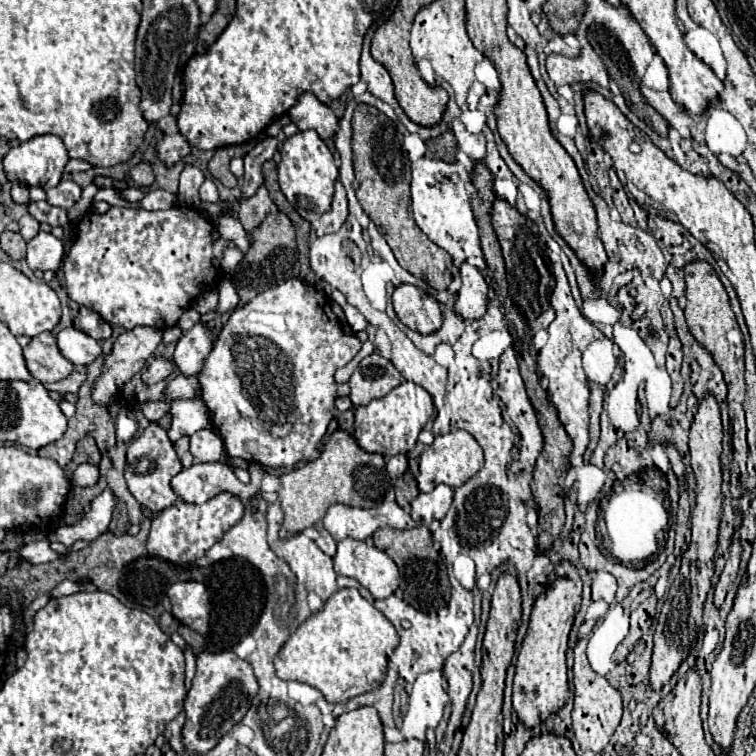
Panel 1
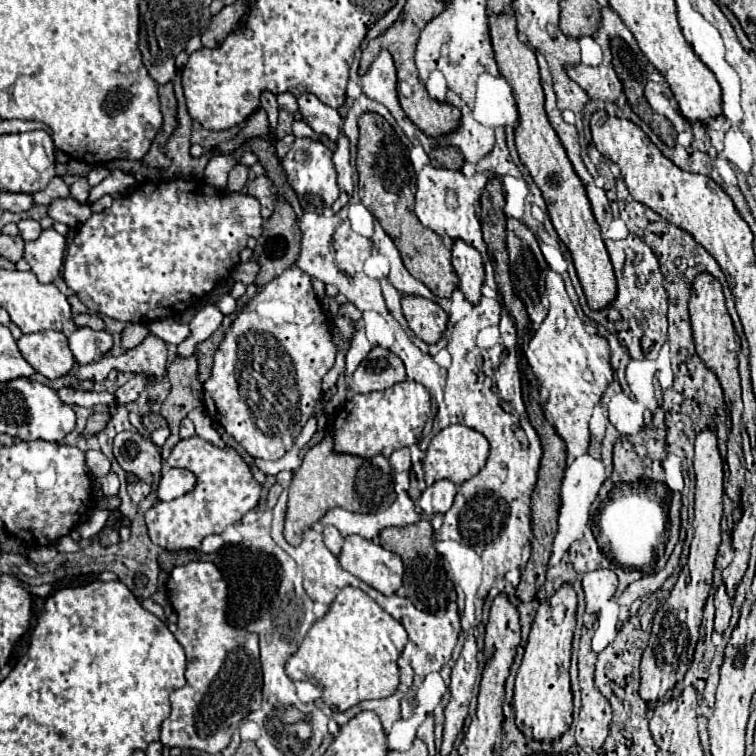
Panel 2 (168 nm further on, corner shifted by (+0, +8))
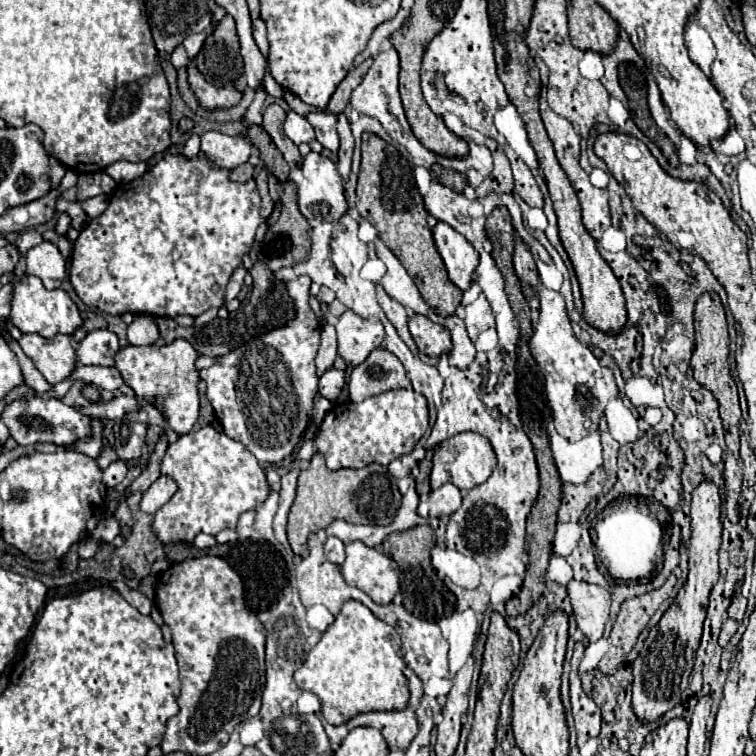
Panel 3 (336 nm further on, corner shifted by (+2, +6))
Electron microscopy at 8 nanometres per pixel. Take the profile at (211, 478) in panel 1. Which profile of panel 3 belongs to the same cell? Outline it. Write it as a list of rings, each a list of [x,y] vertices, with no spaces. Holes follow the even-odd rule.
[[[160,476],[160,478],[144,492],[144,498],[142,498],[142,502],[140,502],[142,512],[154,514],[160,506],[164,506],[164,504],[172,498],[174,492],[176,492],[176,482],[174,482],[174,478]]]

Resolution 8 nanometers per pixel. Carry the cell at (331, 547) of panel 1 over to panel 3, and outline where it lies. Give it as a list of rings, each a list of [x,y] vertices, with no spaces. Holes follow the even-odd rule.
[[[328,536],[326,544],[324,544],[324,552],[332,564],[340,566],[344,562],[344,542],[338,540],[336,536]]]

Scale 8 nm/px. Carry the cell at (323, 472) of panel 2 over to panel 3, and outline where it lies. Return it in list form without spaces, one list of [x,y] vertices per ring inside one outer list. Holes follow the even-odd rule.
[[[316,452],[310,466],[300,472],[296,500],[288,514],[288,542],[298,556],[309,554],[306,548],[308,534],[326,528],[332,520],[342,518],[352,524],[388,524],[396,516],[398,502],[394,502],[390,474],[382,464],[368,464],[364,468],[328,470],[324,456]]]

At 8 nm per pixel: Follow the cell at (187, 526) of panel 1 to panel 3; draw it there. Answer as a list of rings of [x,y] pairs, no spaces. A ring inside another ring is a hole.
[[[204,426],[198,432],[184,434],[176,442],[172,442],[162,460],[162,472],[178,482],[178,492],[154,514],[152,520],[152,532],[162,544],[174,544],[174,542],[192,544],[198,532],[216,536],[224,528],[234,528],[240,514],[254,510],[270,494],[266,474],[256,462],[256,458],[250,454],[250,450],[242,442],[232,440],[226,434],[218,434],[212,426]]]

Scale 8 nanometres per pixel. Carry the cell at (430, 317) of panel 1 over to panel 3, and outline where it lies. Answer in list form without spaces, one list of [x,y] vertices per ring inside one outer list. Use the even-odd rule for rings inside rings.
[[[422,314],[410,316],[408,328],[420,352],[428,356],[440,356],[444,352],[450,352],[452,342],[450,342],[448,328],[442,328],[440,324],[432,322],[430,318],[424,318]]]

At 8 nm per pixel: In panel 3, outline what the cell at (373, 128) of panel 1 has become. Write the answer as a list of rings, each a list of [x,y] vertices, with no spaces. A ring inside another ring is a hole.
[[[364,132],[362,138],[356,208],[362,218],[376,226],[378,238],[400,258],[400,262],[404,262],[408,274],[416,278],[416,286],[420,286],[420,294],[424,294],[424,300],[432,306],[432,310],[436,310],[440,316],[454,314],[462,300],[462,290],[450,282],[446,266],[436,250],[432,230],[428,226],[428,214],[412,174],[412,164],[392,144],[384,142],[372,132]]]

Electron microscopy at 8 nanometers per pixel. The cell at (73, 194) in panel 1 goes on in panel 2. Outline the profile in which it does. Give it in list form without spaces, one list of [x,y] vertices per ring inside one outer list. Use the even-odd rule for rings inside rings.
[[[80,178],[78,182],[74,182],[70,186],[70,192],[72,192],[72,198],[76,198],[78,202],[86,202],[90,194],[90,186],[86,178]]]

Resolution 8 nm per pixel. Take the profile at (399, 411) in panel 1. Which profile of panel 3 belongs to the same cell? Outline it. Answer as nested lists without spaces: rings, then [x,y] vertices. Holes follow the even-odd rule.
[[[398,388],[398,390],[388,390],[378,396],[370,396],[364,402],[348,402],[342,406],[332,408],[316,436],[316,446],[326,458],[326,466],[330,470],[340,470],[340,468],[364,468],[372,462],[378,462],[382,466],[390,464],[394,458],[402,454],[410,454],[414,444],[424,436],[428,430],[428,406],[426,398],[422,394],[416,394],[412,388]]]

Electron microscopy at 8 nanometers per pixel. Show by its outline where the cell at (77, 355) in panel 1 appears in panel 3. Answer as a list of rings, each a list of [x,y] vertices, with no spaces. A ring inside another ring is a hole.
[[[92,330],[82,342],[78,342],[76,358],[86,366],[114,366],[114,354],[118,352],[118,338],[110,330]]]

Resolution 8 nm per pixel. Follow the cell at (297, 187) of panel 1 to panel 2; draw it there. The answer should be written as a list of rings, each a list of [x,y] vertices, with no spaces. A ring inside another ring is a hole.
[[[296,138],[290,152],[282,160],[282,166],[284,166],[284,172],[288,176],[290,186],[298,194],[302,210],[322,214],[324,210],[332,208],[332,204],[338,200],[340,190],[336,184],[336,170],[332,164],[332,152],[322,142],[308,140],[308,138]]]

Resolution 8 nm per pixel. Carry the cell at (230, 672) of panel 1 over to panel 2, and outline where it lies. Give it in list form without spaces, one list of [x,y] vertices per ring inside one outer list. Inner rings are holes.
[[[188,562],[176,566],[166,582],[166,590],[170,604],[178,614],[174,636],[186,652],[186,684],[170,694],[172,712],[162,724],[160,742],[166,748],[196,748],[204,752],[220,752],[230,744],[238,722],[242,722],[250,712],[258,710],[262,702],[262,666],[258,654],[258,636],[244,628],[230,626],[226,618],[228,584],[216,564]]]

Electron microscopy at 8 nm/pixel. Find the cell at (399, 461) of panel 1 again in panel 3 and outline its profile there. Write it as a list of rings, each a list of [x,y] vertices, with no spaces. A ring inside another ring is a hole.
[[[404,454],[404,456],[400,456],[400,458],[396,458],[396,460],[392,460],[392,462],[388,464],[388,472],[390,472],[394,478],[402,478],[402,476],[408,476],[408,474],[410,474],[412,466],[414,466],[414,458],[408,456],[408,454]]]

